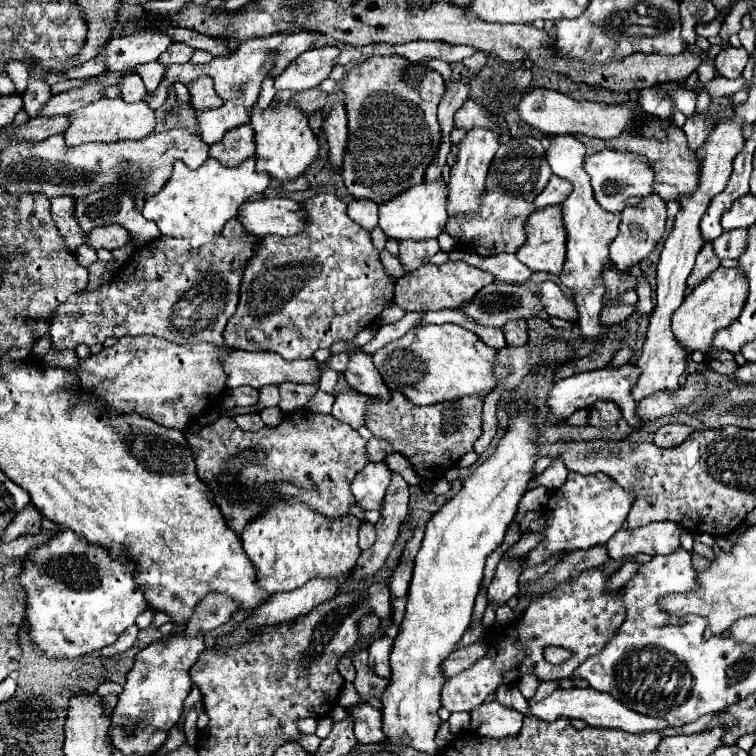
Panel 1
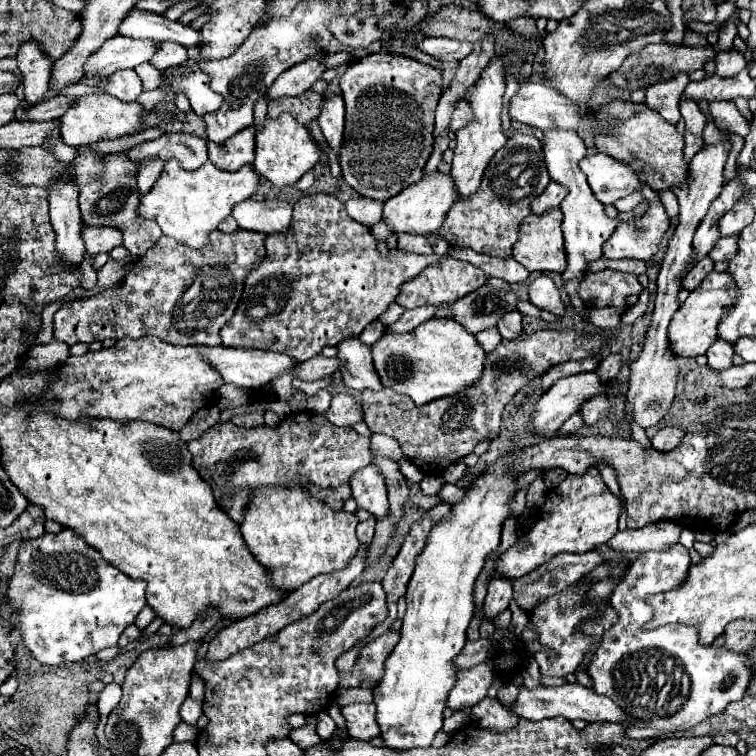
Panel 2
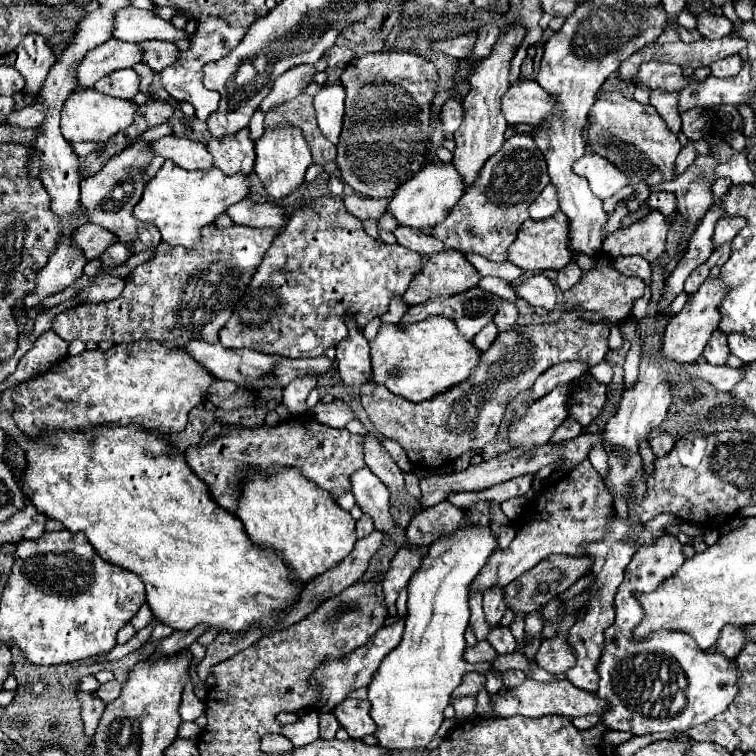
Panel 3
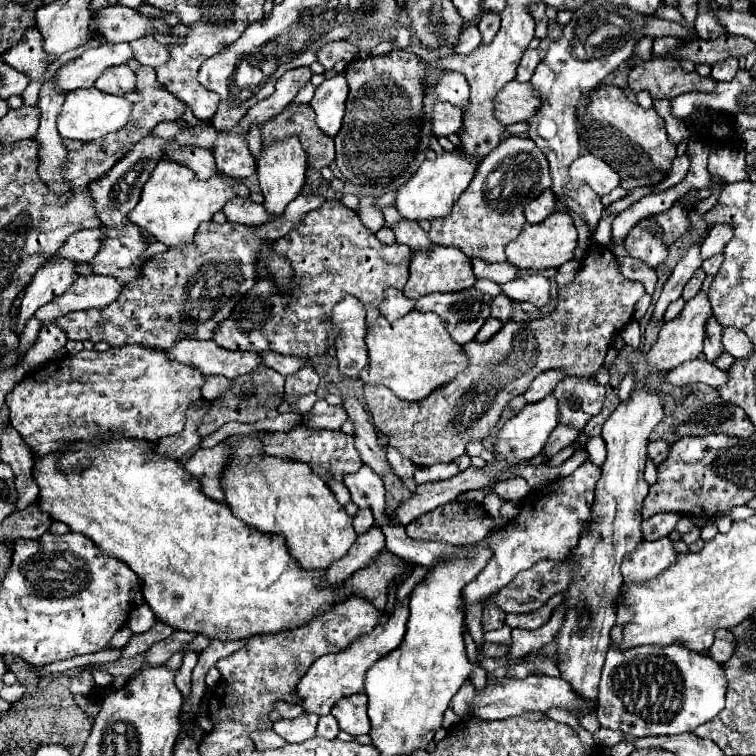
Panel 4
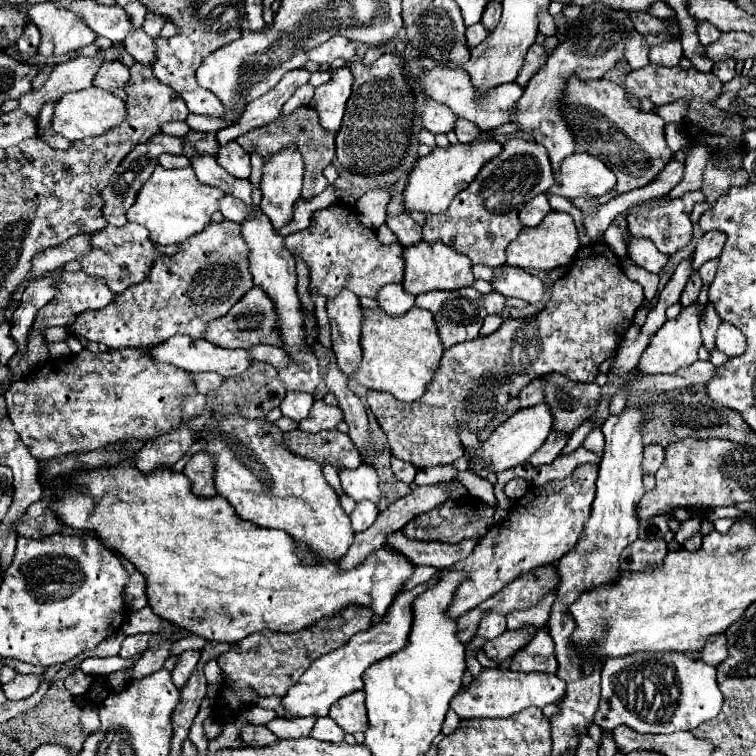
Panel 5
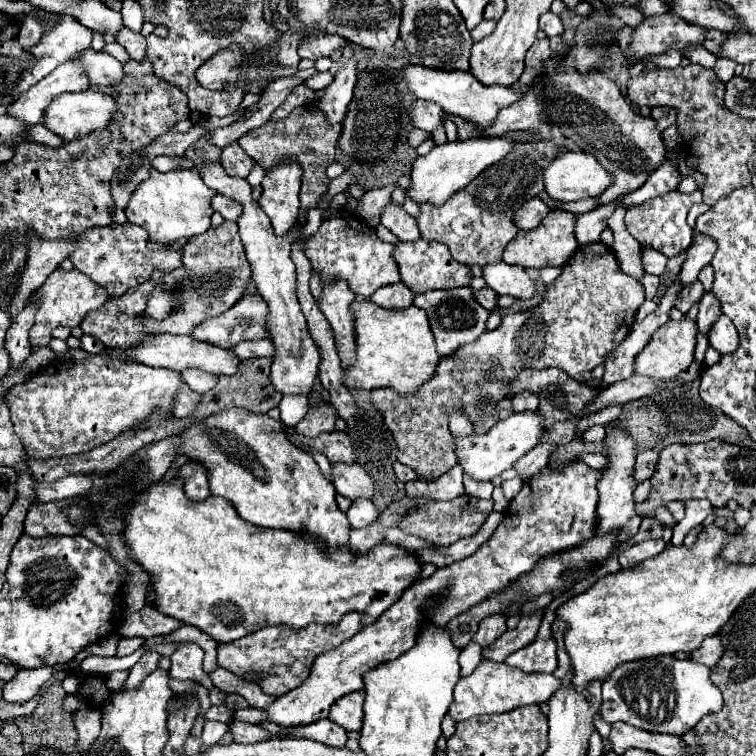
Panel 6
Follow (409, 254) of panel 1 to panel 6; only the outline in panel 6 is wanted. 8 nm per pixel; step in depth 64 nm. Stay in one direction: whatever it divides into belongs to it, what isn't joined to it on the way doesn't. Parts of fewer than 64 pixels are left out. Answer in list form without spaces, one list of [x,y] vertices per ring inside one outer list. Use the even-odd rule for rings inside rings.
[[[390,202],[388,206],[384,206],[382,216],[380,216],[380,222],[382,222],[384,228],[388,228],[390,232],[394,232],[400,240],[412,242],[412,240],[418,240],[420,238],[416,220],[402,206],[398,206],[394,202]]]

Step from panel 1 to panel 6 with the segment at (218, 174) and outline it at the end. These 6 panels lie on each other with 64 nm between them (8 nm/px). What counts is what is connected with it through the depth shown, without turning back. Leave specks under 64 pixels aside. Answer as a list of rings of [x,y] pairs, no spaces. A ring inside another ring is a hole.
[[[152,168],[150,176],[142,180],[136,192],[130,196],[126,206],[126,218],[130,224],[142,226],[148,232],[150,240],[176,242],[180,238],[192,238],[204,234],[210,228],[212,196],[216,196],[216,192],[204,184],[196,168],[172,170],[166,174]]]

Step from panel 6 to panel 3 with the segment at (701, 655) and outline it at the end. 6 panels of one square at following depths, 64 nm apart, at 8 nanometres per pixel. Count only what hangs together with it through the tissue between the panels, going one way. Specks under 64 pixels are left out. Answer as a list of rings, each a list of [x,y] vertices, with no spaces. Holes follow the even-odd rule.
[[[724,626],[716,642],[716,652],[732,660],[738,656],[742,646],[744,646],[744,632],[738,626]]]

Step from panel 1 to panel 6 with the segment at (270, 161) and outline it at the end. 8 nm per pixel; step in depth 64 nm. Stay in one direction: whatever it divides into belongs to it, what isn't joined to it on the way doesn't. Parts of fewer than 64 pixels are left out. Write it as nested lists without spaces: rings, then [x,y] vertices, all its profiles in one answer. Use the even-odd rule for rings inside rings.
[[[290,160],[274,166],[270,172],[266,172],[262,180],[262,196],[258,204],[268,214],[276,236],[284,236],[296,226],[300,212],[300,178],[300,166]]]

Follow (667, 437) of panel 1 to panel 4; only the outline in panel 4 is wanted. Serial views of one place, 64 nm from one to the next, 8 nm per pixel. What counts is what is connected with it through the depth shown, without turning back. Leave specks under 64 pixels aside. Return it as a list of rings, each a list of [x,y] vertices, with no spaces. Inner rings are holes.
[[[656,440],[656,442],[650,442],[648,444],[648,458],[658,466],[666,460],[668,456],[668,444],[664,440]]]

